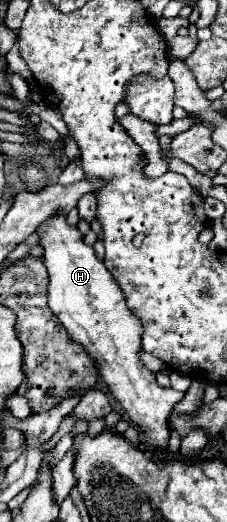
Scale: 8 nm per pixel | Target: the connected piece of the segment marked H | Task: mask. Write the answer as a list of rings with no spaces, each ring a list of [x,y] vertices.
[[[58,214],[38,228],[42,232],[40,244],[44,246],[44,264],[48,268],[48,306],[60,318],[68,334],[86,348],[86,352],[100,366],[100,376],[108,384],[114,398],[124,408],[126,416],[136,422],[148,436],[152,446],[168,446],[168,416],[182,392],[162,388],[156,384],[154,374],[140,362],[140,320],[128,312],[120,286],[104,264],[96,258],[94,248],[82,242],[78,228],[66,224],[66,216]]]

